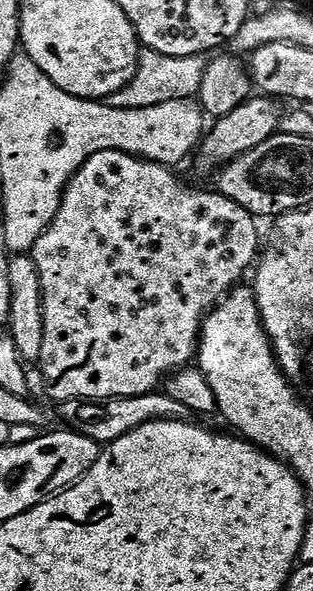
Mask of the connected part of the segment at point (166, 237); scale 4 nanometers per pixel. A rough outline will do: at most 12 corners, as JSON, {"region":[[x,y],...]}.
{"region":[[121,151],[33,258],[46,396],[156,392],[257,218]]}

